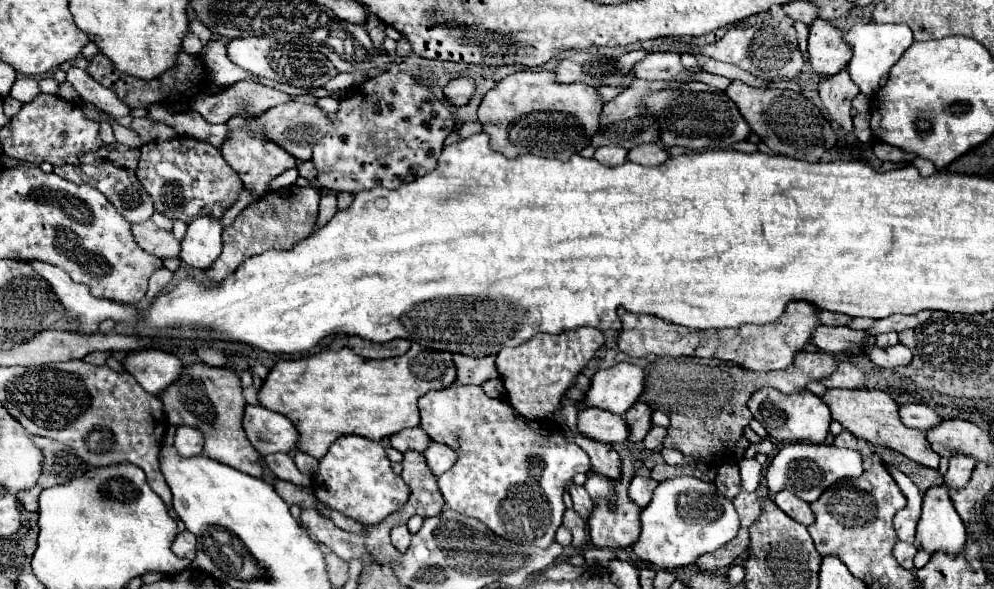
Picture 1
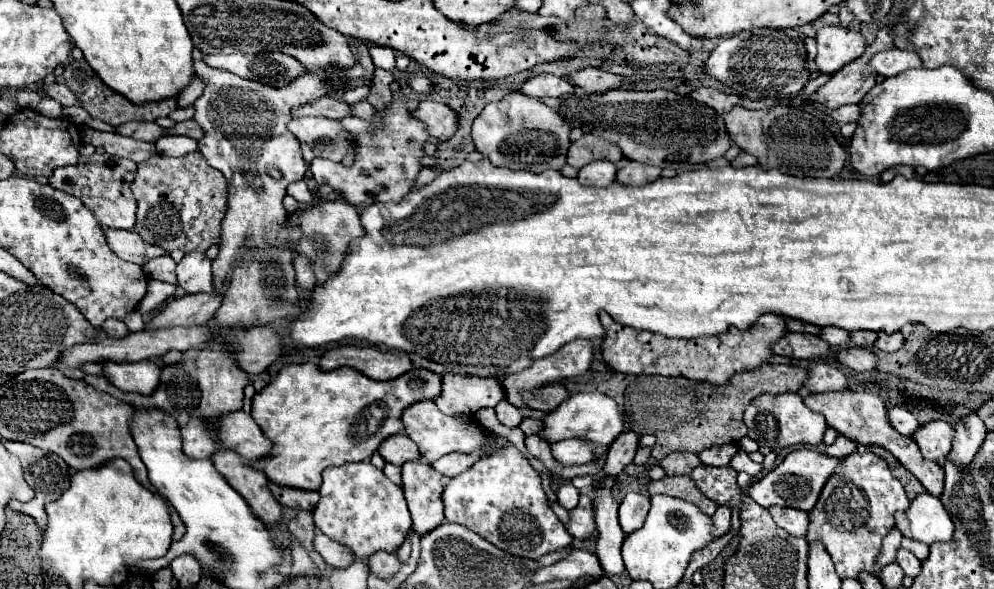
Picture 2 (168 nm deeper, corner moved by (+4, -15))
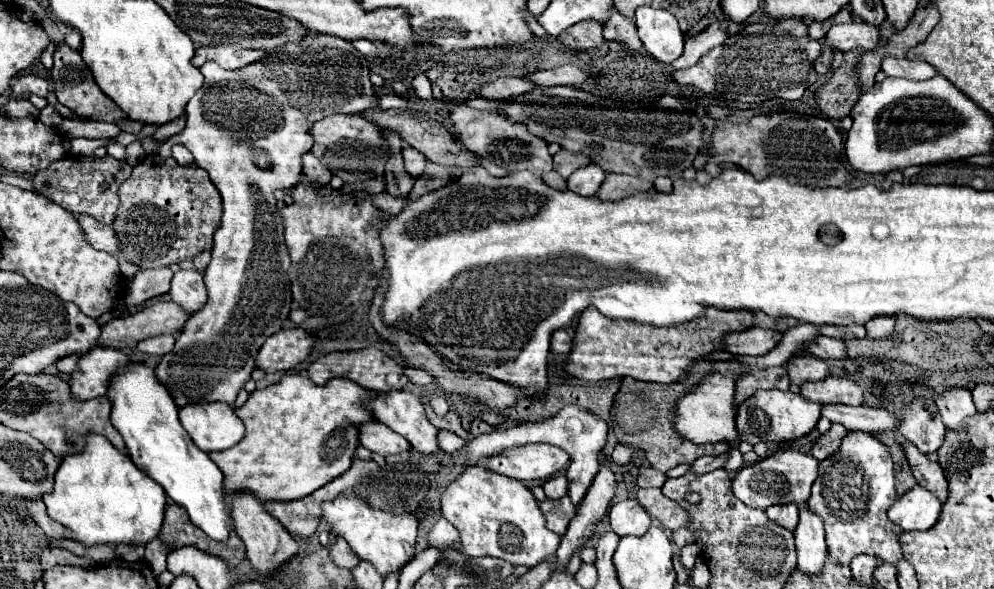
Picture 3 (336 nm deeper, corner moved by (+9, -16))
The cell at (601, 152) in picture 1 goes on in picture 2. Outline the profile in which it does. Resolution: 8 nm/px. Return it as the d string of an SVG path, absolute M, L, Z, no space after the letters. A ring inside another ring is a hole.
M595 161L585 165L577 179L583 185L593 185L593 187L607 187L611 183L615 183L615 175L617 175L617 167L611 161Z

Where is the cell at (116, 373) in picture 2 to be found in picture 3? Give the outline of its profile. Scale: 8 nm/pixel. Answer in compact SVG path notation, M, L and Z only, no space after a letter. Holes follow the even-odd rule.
M92 348L80 356L78 368L70 374L70 394L74 400L92 400L104 396L110 374L130 364L130 358L122 350Z

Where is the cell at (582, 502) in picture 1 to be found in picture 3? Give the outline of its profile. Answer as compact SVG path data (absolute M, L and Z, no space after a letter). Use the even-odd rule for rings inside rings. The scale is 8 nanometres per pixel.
M558 472L558 476L548 478L548 480L542 484L542 488L544 488L544 492L546 492L548 498L562 498L562 496L566 496L566 492L568 492L568 482L566 482L564 472Z

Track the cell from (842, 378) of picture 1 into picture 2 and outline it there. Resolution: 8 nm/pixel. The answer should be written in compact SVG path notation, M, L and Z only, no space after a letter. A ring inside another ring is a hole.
M813 363L809 367L807 383L805 387L811 393L827 393L827 391L845 391L847 389L847 377L831 367L829 363Z

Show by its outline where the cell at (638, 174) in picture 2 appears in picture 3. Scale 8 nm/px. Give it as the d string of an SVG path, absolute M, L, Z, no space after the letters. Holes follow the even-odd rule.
M606 174L604 184L598 190L600 200L622 200L628 196L634 196L638 192L646 192L652 188L652 182L638 180L638 176L626 176L626 174Z

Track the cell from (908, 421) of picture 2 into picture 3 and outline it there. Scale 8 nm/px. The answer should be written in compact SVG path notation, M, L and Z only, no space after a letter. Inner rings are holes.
M822 404L822 416L830 422L840 422L848 430L860 430L870 434L880 434L892 430L898 424L898 418L886 410L864 408L864 406L846 406L846 404Z

